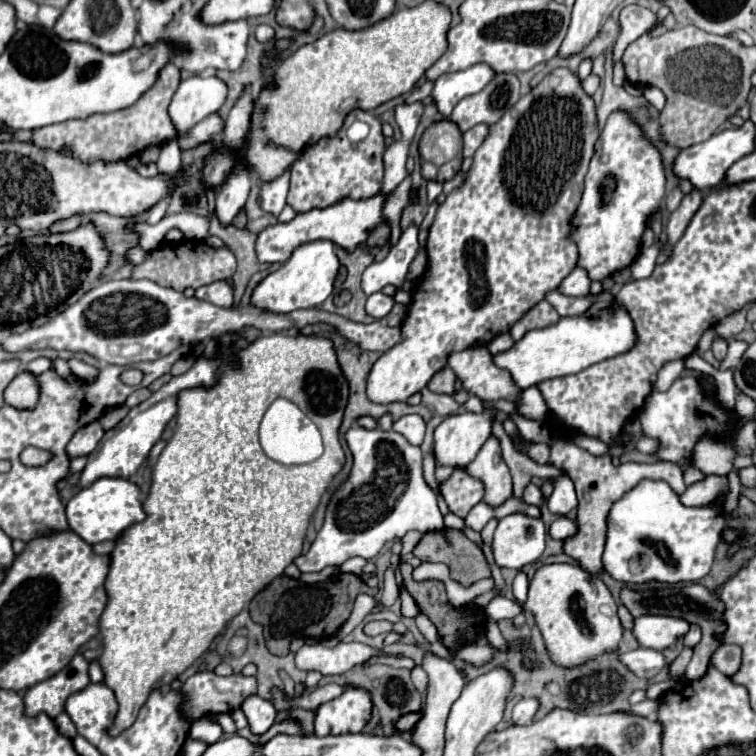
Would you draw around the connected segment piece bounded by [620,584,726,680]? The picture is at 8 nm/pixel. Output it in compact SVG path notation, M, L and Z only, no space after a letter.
M664 584L664 586L652 588L652 590L640 590L640 592L630 590L630 588L622 588L620 600L630 610L630 614L634 618L644 616L644 614L664 614L664 616L676 616L676 618L684 618L684 620L688 620L692 624L698 624L700 630L702 630L702 640L694 646L694 656L692 656L692 660L690 660L690 664L686 668L686 676L690 680L698 680L698 678L702 678L702 674L706 674L708 660L714 654L714 650L722 644L720 636L726 630L726 626L722 622L724 606L722 606L722 600L718 598L716 592L708 590L702 584L690 584L690 586Z

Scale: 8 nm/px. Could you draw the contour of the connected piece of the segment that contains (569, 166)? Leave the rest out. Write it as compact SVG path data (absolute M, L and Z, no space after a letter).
M570 68L552 70L496 124L490 124L490 132L476 150L464 184L454 188L438 206L426 240L428 266L410 292L412 300L400 326L402 340L374 362L368 376L368 398L372 402L408 400L436 372L446 368L446 358L452 352L484 346L496 336L510 332L530 308L544 300L546 292L556 290L566 274L576 268L578 248L570 238L574 232L572 216L582 198L584 176L598 136L594 100L584 92L578 74Z

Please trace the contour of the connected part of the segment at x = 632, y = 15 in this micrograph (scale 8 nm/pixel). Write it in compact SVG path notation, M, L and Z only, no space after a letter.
M634 4L634 6L626 6L620 12L620 24L622 24L622 32L620 32L620 36L616 40L616 46L614 46L614 60L620 60L628 44L632 44L642 34L656 28L660 22L658 22L654 12L650 12L644 6Z

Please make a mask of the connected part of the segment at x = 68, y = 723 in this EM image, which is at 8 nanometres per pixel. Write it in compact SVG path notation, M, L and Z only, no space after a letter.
M62 712L60 716L56 716L54 722L56 722L58 730L60 730L66 738L74 738L74 736L76 736L76 726L72 724L72 720L70 720L70 716L68 716L66 712Z

